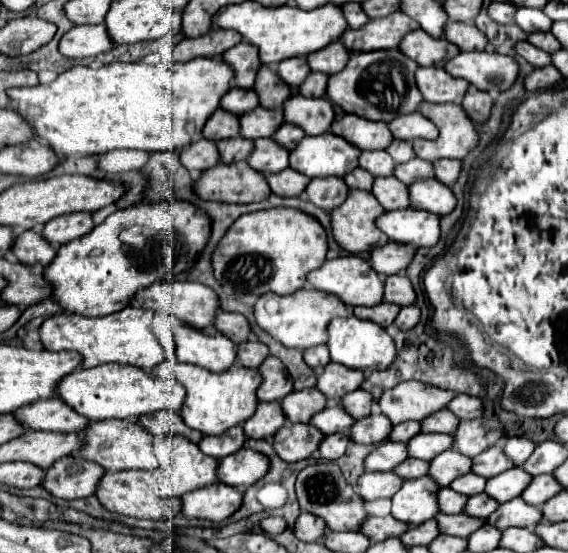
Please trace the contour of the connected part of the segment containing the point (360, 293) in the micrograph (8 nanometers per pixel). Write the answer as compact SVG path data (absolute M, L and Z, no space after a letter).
M340 256L336 260L326 260L318 270L308 274L308 284L316 290L338 296L348 306L376 306L384 300L384 280L372 270L372 266L360 256Z

